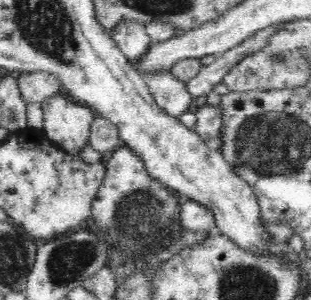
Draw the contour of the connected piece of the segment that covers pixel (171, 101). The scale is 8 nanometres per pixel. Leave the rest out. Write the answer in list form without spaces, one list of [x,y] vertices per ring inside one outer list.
[[[155,73],[146,78],[153,98],[167,115],[177,118],[193,110],[193,96],[187,91],[186,82],[175,79],[170,73]]]

